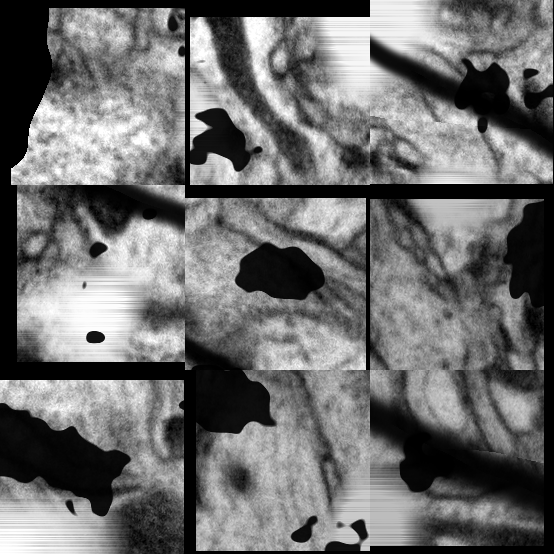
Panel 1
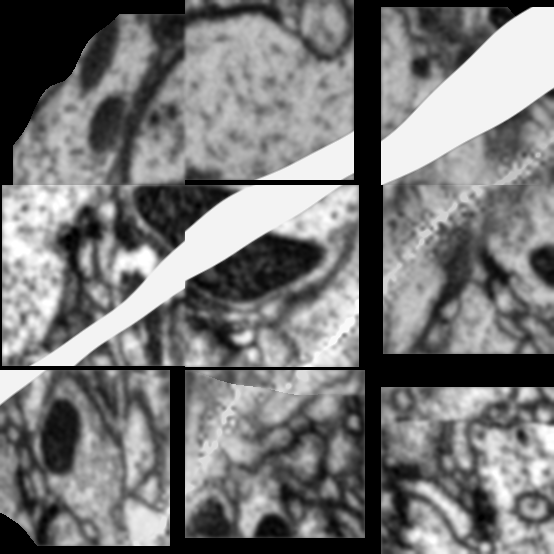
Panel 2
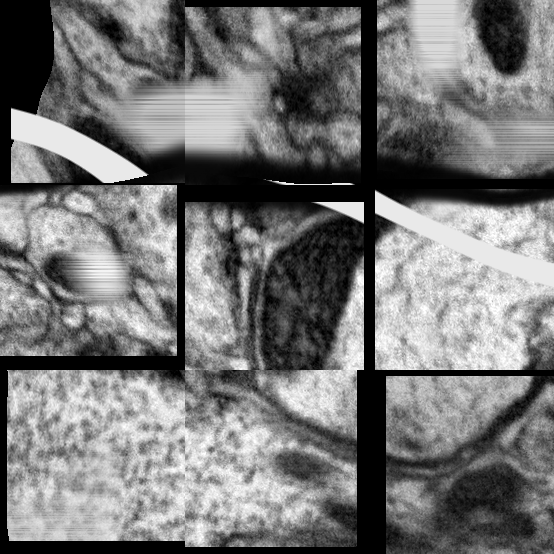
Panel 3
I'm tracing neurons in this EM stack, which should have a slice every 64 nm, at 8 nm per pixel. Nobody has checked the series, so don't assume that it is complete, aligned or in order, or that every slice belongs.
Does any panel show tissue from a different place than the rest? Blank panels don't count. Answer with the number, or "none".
none

